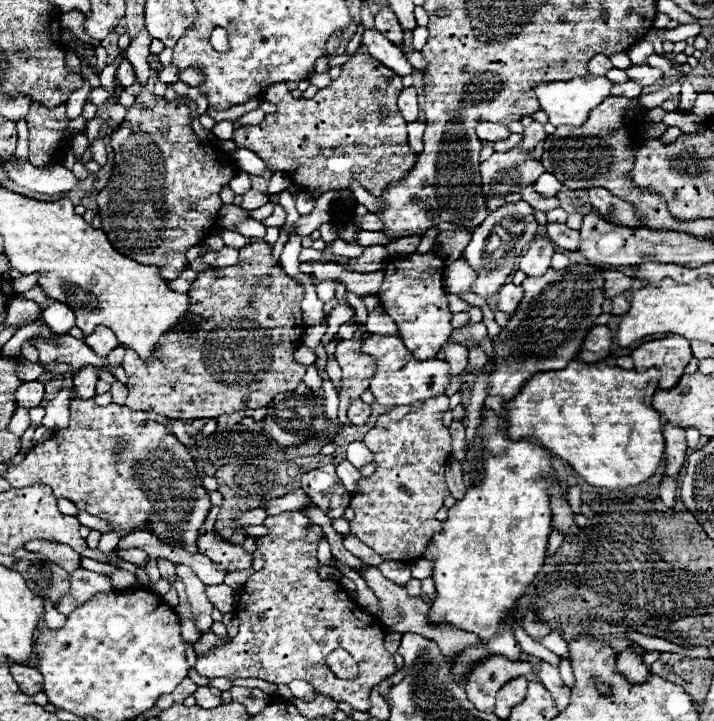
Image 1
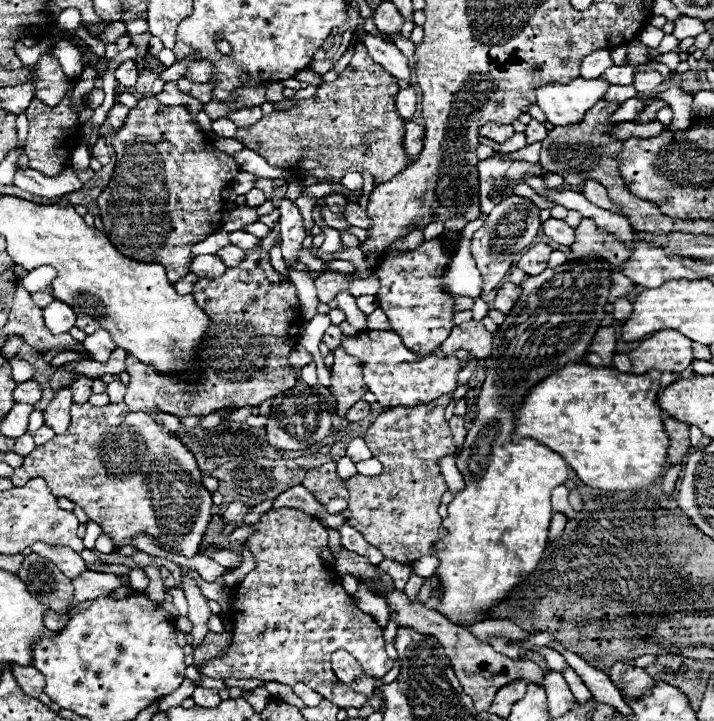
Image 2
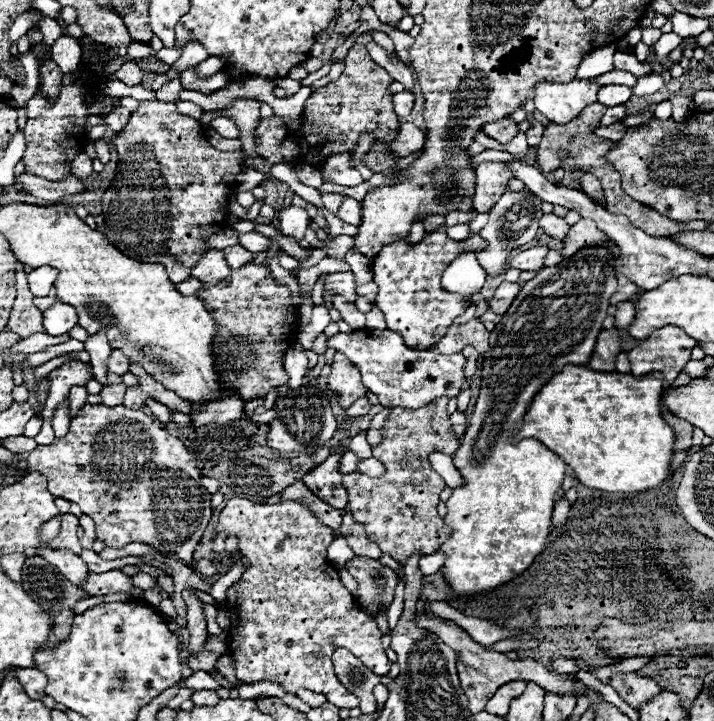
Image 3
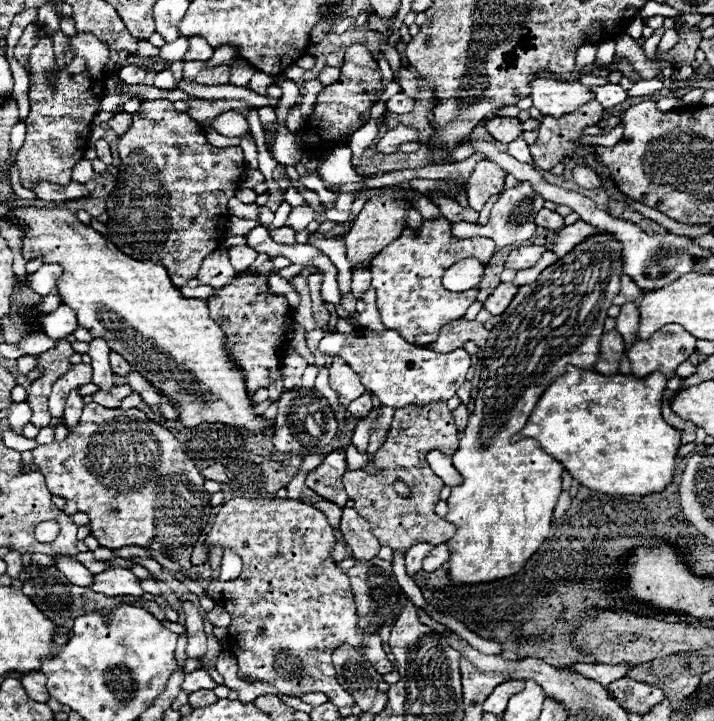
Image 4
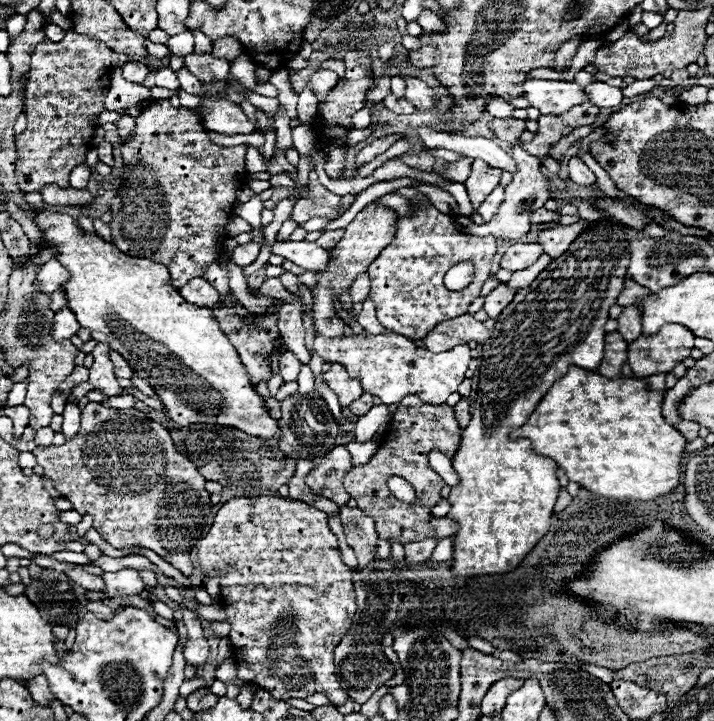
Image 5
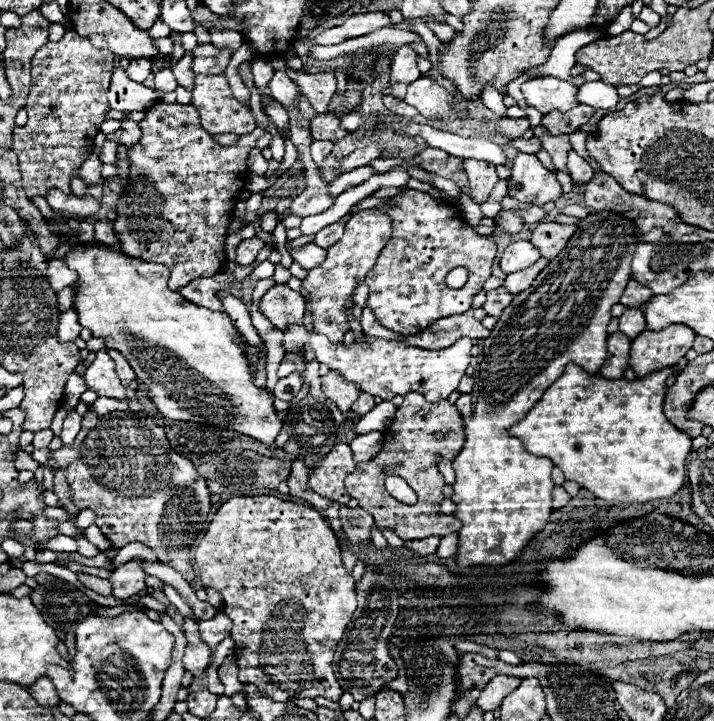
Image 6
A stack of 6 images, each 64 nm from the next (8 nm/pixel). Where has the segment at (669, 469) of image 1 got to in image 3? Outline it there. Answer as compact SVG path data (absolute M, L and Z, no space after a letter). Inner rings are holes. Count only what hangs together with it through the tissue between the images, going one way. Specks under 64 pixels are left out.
M664 410L664 420L674 428L674 432L676 432L676 444L674 444L674 448L676 448L676 452L680 452L680 450L688 450L690 446L692 446L692 430L694 430L694 426L690 424L690 422L686 422L686 420L678 420L672 412L668 412L668 410Z

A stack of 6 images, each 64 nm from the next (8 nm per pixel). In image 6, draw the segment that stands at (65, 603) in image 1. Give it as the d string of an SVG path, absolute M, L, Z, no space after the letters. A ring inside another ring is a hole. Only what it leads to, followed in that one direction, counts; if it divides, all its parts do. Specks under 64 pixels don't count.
M138 558L126 562L124 566L120 566L118 570L112 572L112 590L116 598L130 598L134 594L138 594L140 590L146 588L144 584L146 572L142 572L142 564Z

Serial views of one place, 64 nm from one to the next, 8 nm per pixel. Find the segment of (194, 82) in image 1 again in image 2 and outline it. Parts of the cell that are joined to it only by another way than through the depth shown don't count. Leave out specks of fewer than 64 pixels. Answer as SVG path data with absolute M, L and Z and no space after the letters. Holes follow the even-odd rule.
M198 60L198 62L190 64L190 68L188 68L186 76L194 78L196 82L206 82L206 80L210 80L212 70L214 70L214 68L212 68L212 64L210 64L208 60Z

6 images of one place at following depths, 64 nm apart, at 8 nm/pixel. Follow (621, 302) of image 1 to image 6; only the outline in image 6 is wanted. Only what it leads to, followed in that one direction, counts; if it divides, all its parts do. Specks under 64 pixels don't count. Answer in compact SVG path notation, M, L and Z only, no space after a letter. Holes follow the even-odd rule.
M628 308L620 316L620 332L624 332L628 338L636 338L642 330L646 330L644 312L638 308Z

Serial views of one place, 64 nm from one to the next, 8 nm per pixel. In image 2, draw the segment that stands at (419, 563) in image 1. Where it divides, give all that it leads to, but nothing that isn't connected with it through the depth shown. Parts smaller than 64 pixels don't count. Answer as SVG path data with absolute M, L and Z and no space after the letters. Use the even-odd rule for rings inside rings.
M422 556L414 562L414 570L422 578L430 578L438 568L438 558L436 556Z

